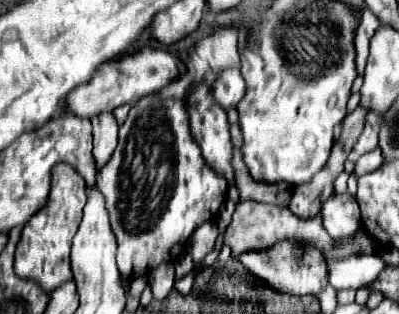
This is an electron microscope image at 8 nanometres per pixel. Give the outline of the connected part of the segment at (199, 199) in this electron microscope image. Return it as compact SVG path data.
M236 23L196 41L186 57L186 75L154 95L142 97L120 125L118 147L100 169L96 185L104 193L110 225L118 241L118 269L128 279L146 275L150 269L180 257L194 229L216 219L226 201L228 183L208 167L200 147L192 141L182 87L196 81L212 85L216 73L228 67L240 67Z

